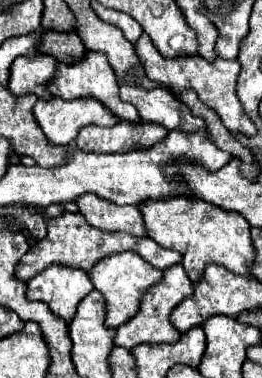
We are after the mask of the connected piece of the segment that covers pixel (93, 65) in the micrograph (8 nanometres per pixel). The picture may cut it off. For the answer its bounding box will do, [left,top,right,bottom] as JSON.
[47,52,141,122]

